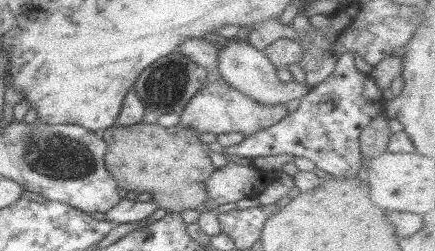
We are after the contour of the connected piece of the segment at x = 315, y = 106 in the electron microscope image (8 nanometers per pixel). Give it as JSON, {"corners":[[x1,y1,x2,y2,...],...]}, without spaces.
{"corners":[[345,52,337,56,332,72,299,99,300,104,294,112,286,114,273,126,244,137,239,144,223,148,223,155,228,159,252,159,292,154,308,159,315,168,332,178,355,178,360,167,364,166,359,151,359,135,370,120,383,111,387,96,378,90,369,75,354,68,352,52]]}

